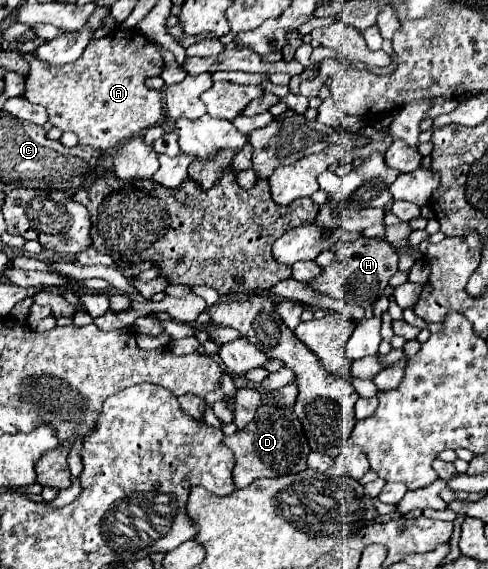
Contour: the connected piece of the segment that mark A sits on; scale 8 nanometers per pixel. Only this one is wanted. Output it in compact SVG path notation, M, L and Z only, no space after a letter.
M135 28L117 30L99 40L91 40L77 62L61 68L49 68L43 62L37 64L37 58L31 54L23 58L31 66L25 82L25 98L45 106L49 122L63 132L75 132L79 144L107 152L143 134L161 118L163 92L149 90L143 84L145 78L157 76L163 70L159 44L149 42L143 34L135 32Z

